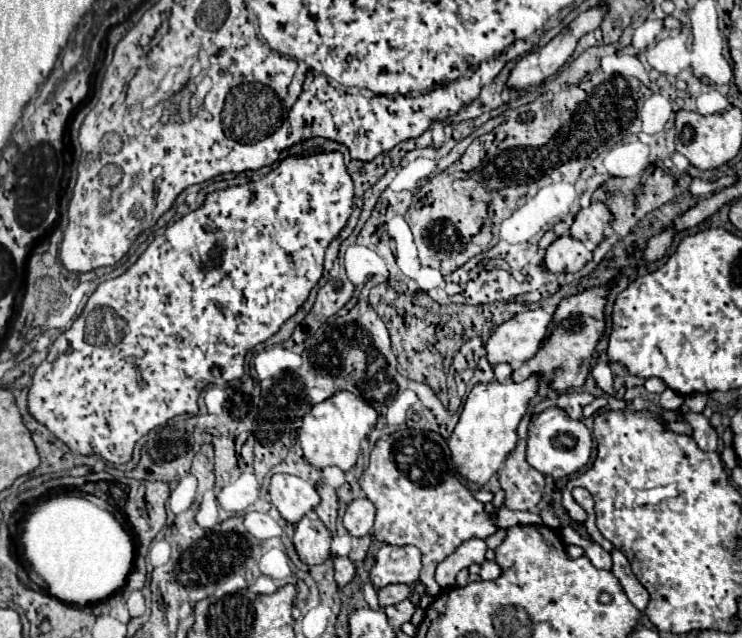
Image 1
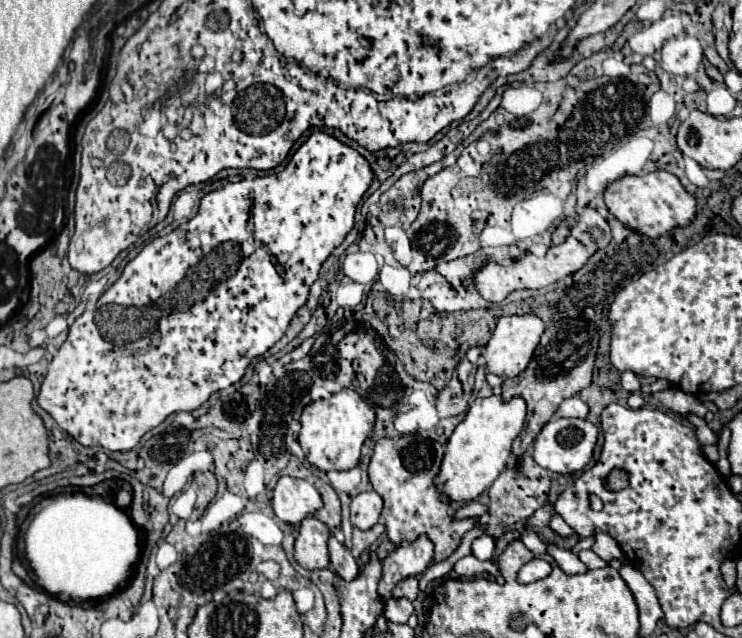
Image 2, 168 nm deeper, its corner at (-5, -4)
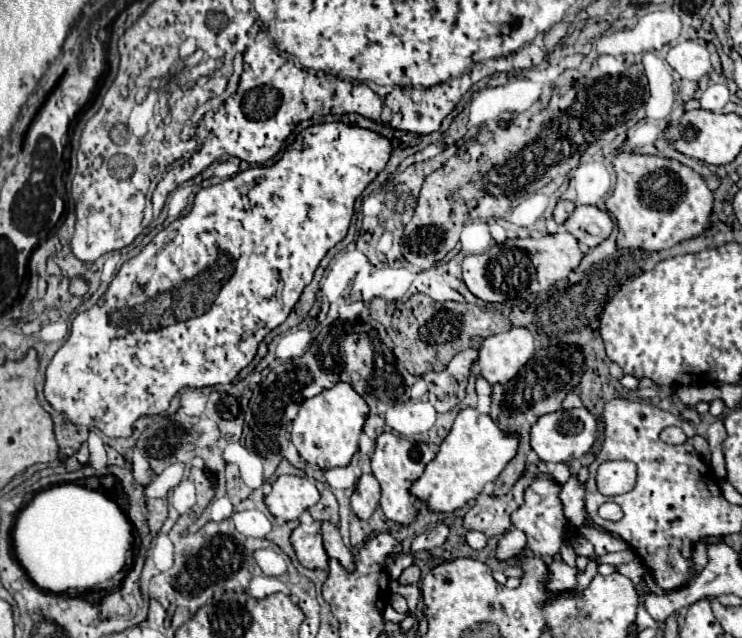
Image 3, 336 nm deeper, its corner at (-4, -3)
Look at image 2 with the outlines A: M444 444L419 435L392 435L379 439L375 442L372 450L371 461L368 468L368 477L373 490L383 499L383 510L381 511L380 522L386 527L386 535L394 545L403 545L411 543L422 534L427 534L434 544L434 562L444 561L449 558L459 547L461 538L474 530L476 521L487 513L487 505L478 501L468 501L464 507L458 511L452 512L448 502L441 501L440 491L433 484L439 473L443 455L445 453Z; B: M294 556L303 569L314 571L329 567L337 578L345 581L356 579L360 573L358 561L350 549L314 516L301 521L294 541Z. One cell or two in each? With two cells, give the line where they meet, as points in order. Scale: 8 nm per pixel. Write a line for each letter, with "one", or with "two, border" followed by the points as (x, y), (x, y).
A: two, border (454, 512), (452, 515), (454, 519), (469, 517), (476, 520)
B: two, border (331, 533), (326, 542), (329, 566)

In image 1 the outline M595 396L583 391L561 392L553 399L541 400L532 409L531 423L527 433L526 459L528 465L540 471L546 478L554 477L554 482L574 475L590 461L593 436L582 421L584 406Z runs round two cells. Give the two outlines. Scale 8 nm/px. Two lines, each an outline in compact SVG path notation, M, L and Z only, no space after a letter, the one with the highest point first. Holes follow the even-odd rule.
M583 391L561 392L558 397L541 400L532 409L532 412L540 414L541 411L545 411L549 407L558 407L560 410L566 412L571 419L583 419L582 409L584 406L590 404L594 398L595 396L592 396L591 393Z
M549 407L540 414L531 416L527 433L526 459L528 465L540 471L546 478L554 477L554 482L574 475L590 461L593 436L582 419L571 419L558 407Z

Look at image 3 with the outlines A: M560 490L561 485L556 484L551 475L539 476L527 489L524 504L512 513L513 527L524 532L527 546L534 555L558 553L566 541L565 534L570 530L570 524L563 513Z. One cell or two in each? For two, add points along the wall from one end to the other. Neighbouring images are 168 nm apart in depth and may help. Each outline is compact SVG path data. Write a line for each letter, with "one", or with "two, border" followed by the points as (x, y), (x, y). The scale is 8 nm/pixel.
A: one

